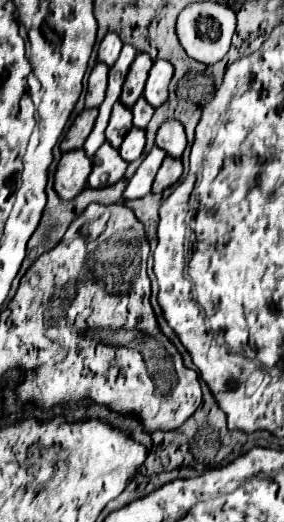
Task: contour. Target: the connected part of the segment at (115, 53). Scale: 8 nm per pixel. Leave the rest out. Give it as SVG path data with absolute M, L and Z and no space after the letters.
M109 32L103 42L99 44L99 60L105 62L107 66L111 66L117 58L119 58L119 52L123 48L123 42L121 38L115 34L115 32Z

